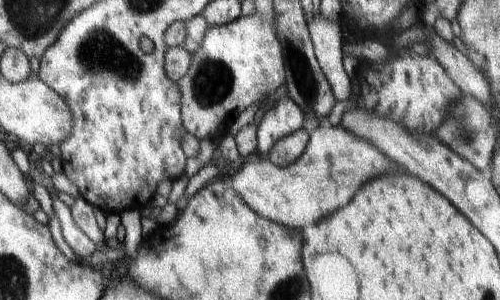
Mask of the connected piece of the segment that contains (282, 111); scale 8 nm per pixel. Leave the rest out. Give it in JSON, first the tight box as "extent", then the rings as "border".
{"extent":[257,98,304,159],"border":[[[291,98],[279,99],[275,107],[265,112],[257,126],[257,155],[269,159],[269,153],[279,139],[304,129],[303,120],[303,111],[291,101]]]}

